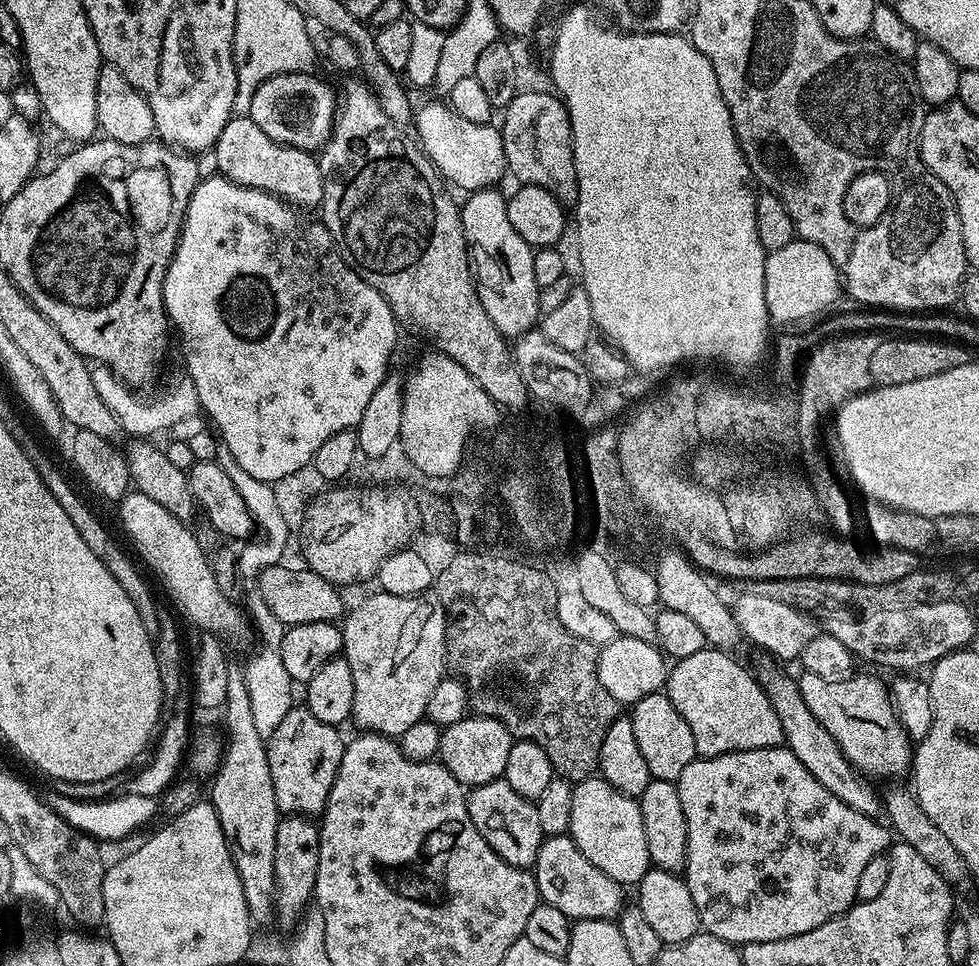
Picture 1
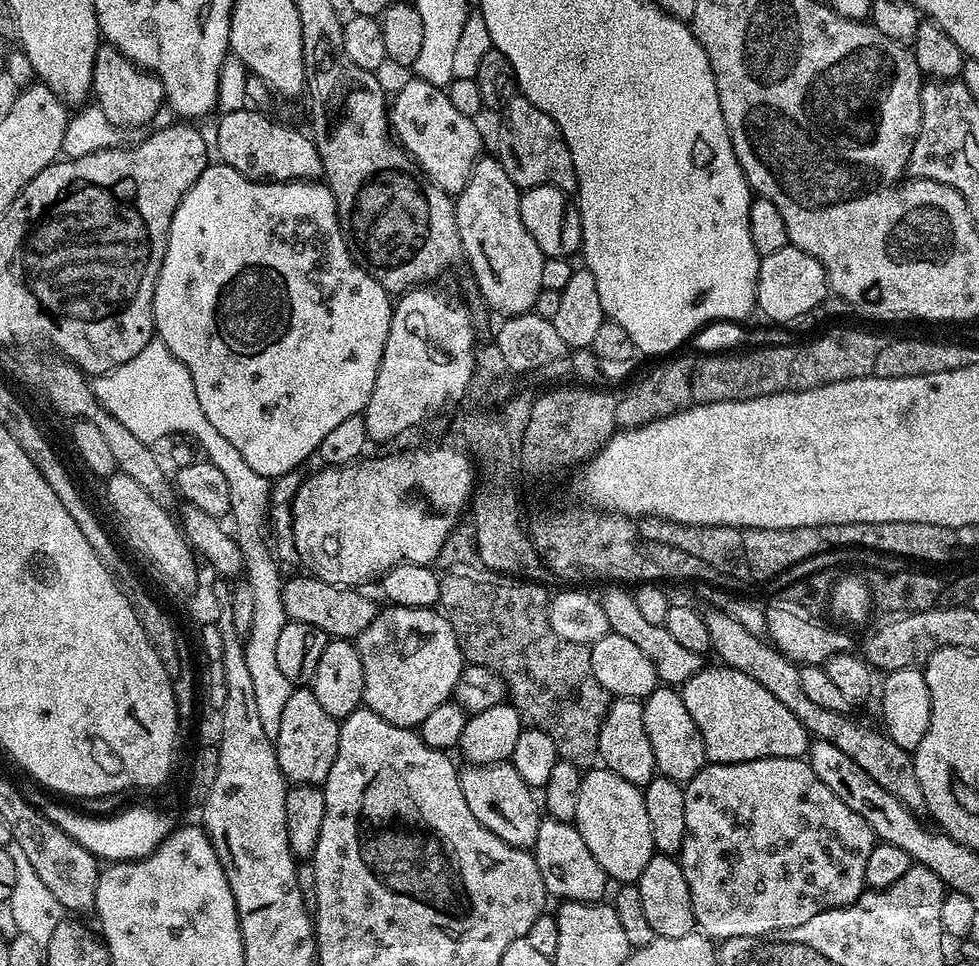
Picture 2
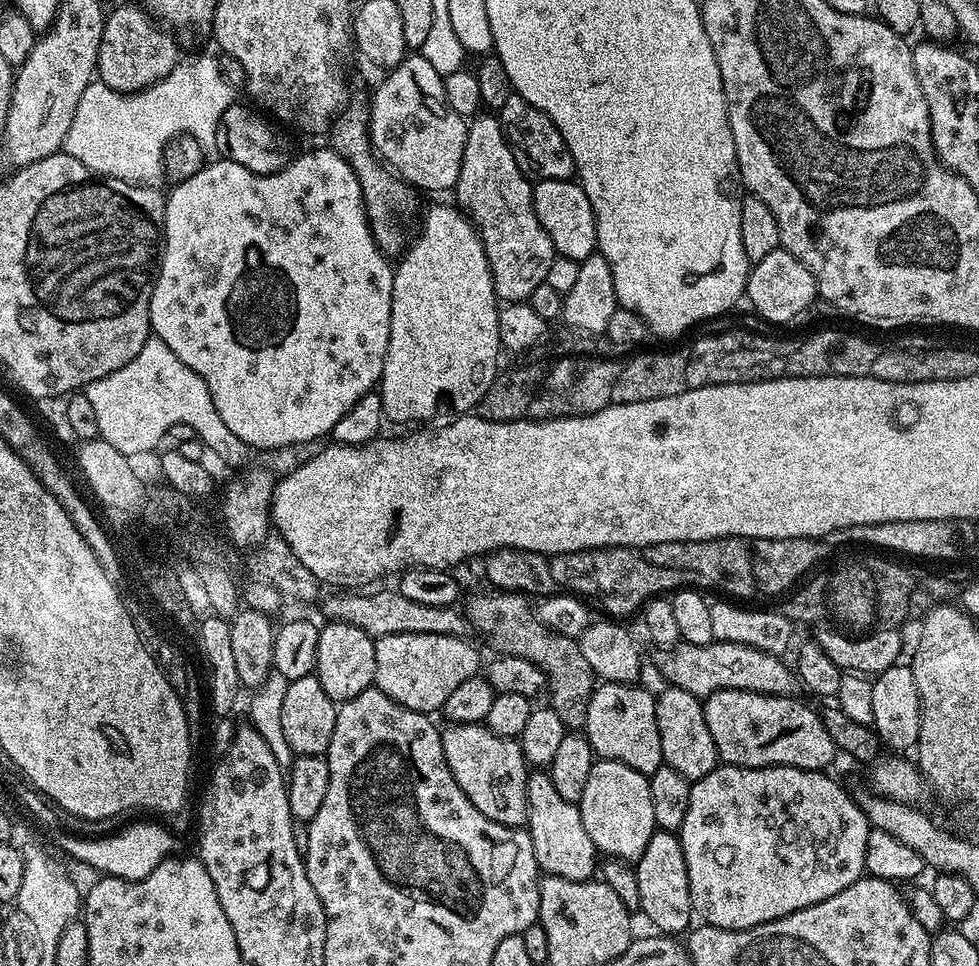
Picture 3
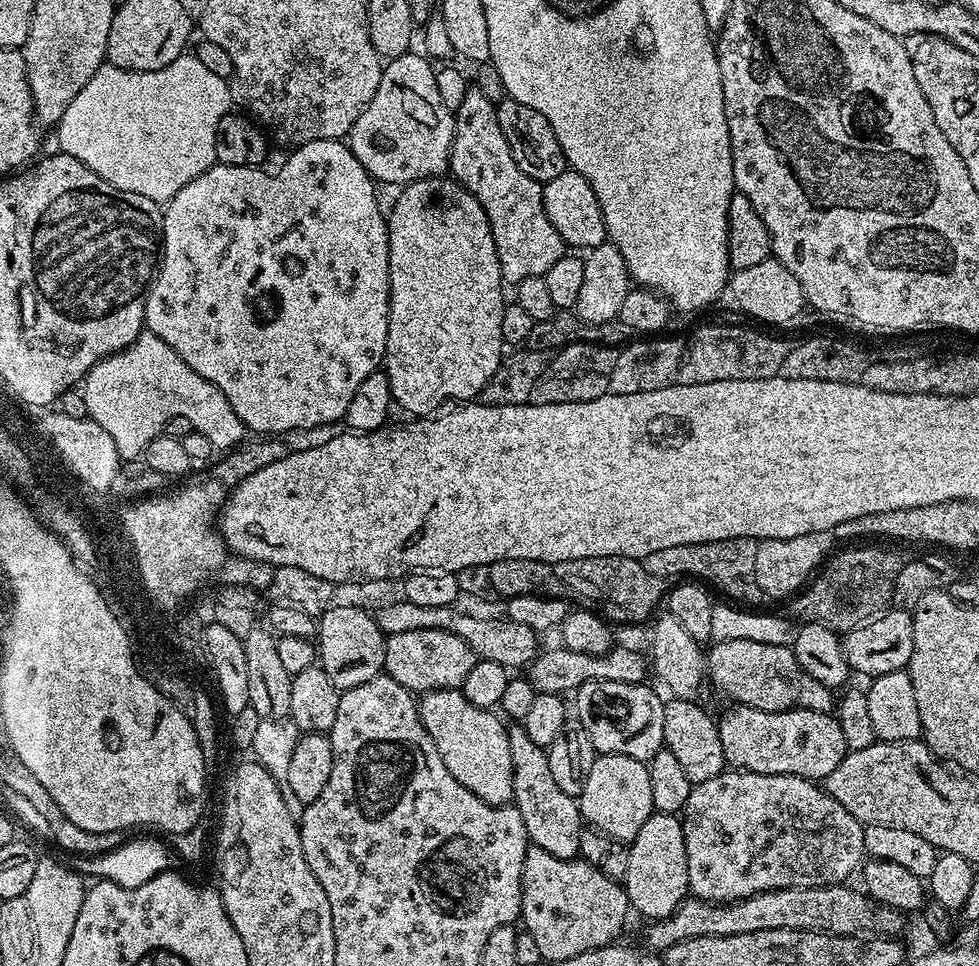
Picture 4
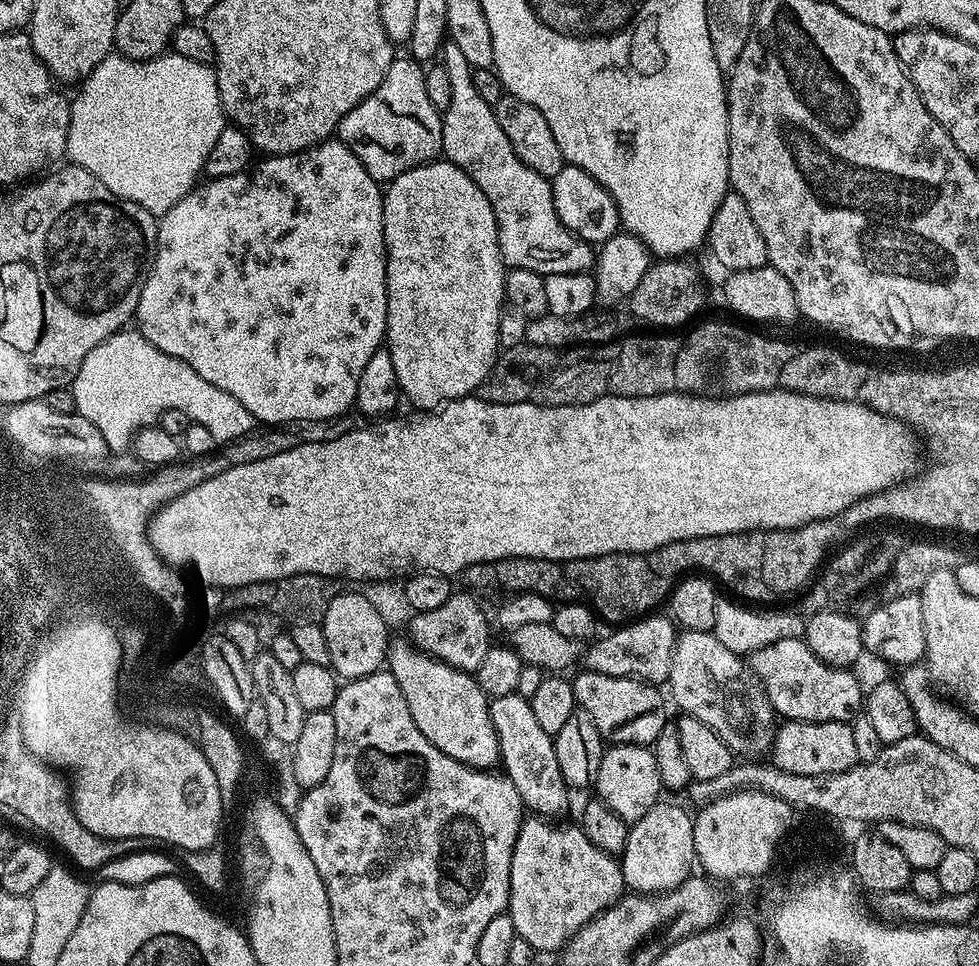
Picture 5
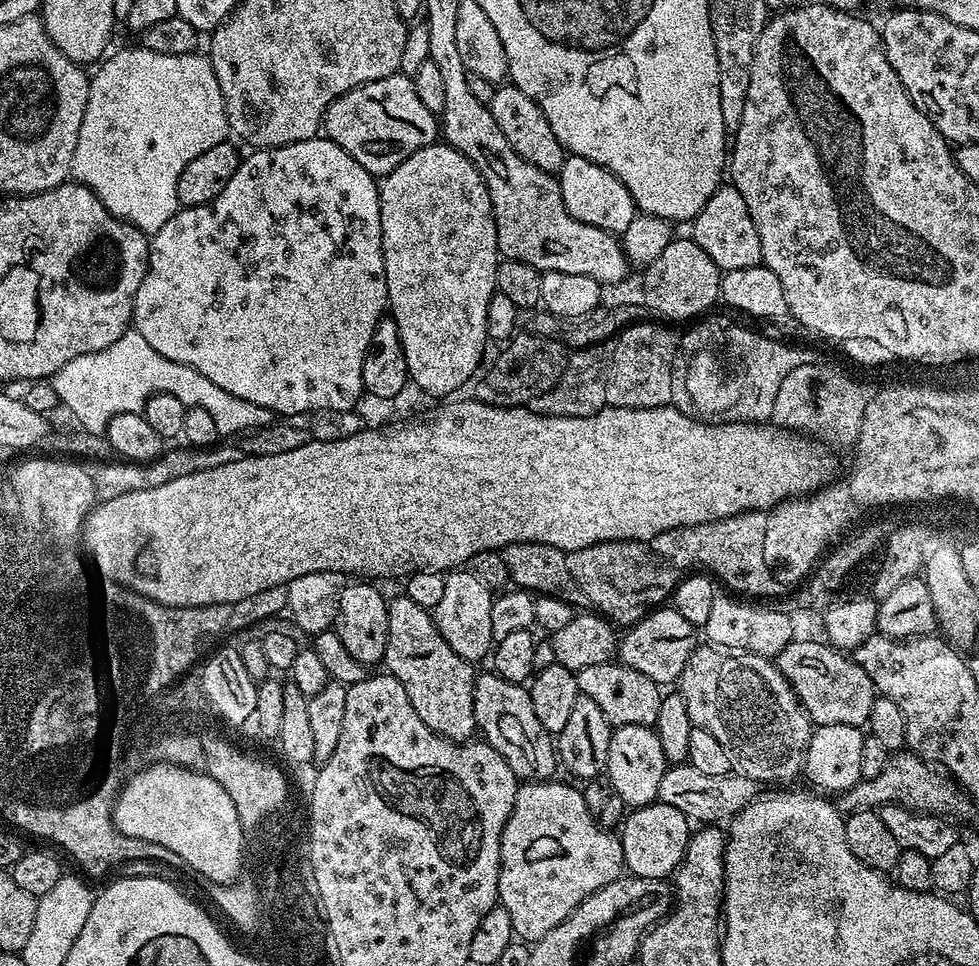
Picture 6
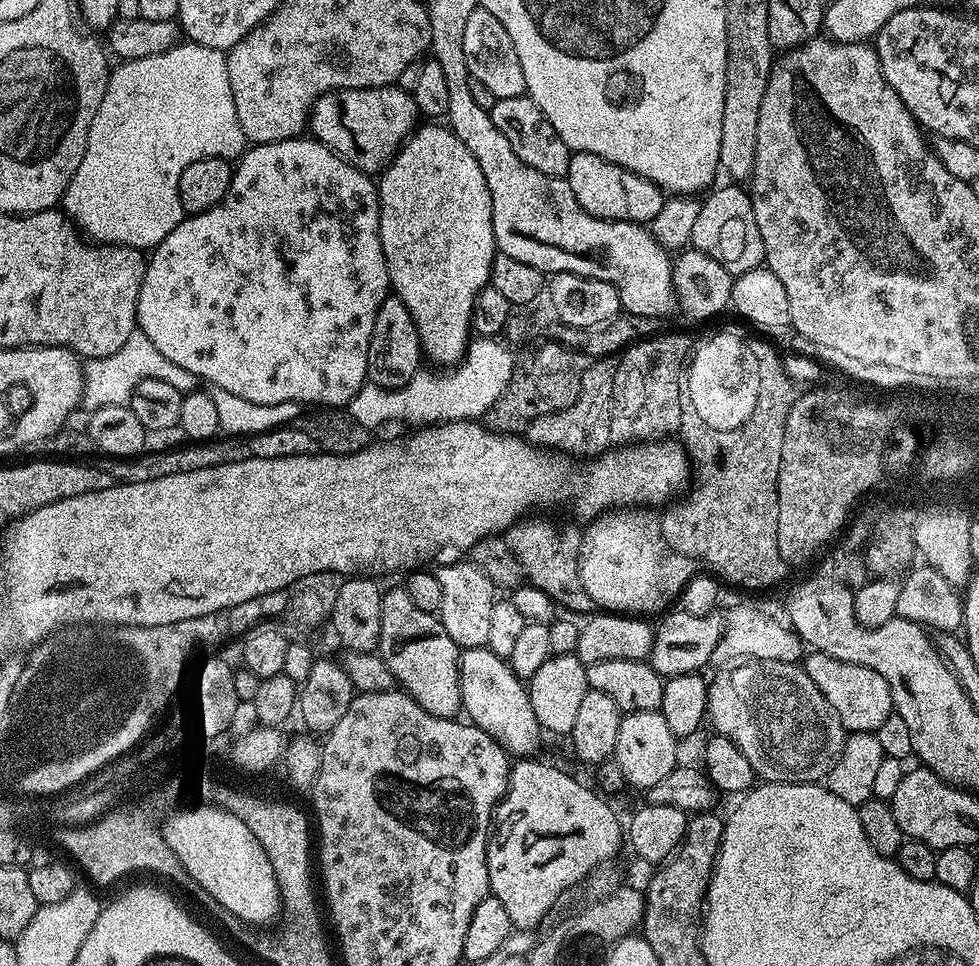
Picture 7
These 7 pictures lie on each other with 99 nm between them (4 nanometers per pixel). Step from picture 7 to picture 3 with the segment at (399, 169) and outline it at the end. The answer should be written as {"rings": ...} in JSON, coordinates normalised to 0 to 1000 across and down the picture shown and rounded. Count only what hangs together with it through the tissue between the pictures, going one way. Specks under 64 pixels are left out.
{"rings":[[[445,211],[434,222],[421,258],[419,253],[400,283],[398,350],[386,405],[393,432],[409,439],[417,439],[420,435],[440,436],[437,434],[444,429],[453,410],[462,413],[467,428],[485,423],[509,387],[507,376],[513,365],[509,346],[511,319],[501,271],[486,235],[469,214],[459,211]]]}

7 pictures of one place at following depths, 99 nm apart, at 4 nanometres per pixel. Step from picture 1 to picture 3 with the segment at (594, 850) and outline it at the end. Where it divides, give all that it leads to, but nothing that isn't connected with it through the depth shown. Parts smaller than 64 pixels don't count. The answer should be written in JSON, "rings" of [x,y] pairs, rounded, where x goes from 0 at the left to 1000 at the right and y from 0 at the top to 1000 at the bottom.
{"rings":[[[610,786],[603,797],[603,805],[599,805],[599,818],[594,818],[594,826],[590,830],[594,855],[599,855],[599,863],[607,872],[610,883],[626,886],[629,890],[649,892],[654,889],[664,872],[666,862],[671,860],[668,847],[668,830],[664,826],[663,804],[652,797],[639,793],[630,787]]]}

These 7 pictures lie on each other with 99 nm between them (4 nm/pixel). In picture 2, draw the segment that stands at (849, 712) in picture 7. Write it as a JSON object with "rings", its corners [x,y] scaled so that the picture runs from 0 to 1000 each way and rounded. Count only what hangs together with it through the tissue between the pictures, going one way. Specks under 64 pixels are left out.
{"rings":[[[621,607],[617,614],[612,614],[611,620],[615,631],[619,631],[621,649],[626,654],[635,656],[637,660],[644,660],[658,677],[664,681],[664,685],[670,692],[671,701],[679,709],[697,710],[703,703],[714,696],[717,690],[716,676],[697,669],[697,665],[691,665],[677,645],[668,646],[656,640],[649,626],[647,614],[637,607]]]}

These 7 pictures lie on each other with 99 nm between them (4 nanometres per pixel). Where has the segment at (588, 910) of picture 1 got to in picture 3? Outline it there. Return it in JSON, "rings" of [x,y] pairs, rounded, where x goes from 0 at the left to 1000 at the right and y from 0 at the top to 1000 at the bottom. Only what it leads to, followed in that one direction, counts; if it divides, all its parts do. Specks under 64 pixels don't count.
{"rings":[[[540,798],[537,830],[539,831],[537,856],[545,876],[545,888],[553,904],[556,907],[578,909],[582,913],[606,910],[610,906],[609,889],[611,889],[607,872],[603,863],[599,863],[599,855],[594,855],[591,835],[578,830],[578,826],[574,826],[574,822],[566,818],[566,810],[559,798]]]}

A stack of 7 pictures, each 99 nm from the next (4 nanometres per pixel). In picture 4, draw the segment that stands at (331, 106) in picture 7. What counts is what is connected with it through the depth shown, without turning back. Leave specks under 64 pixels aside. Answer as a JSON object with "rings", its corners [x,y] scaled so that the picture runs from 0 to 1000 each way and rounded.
{"rings":[[[433,56],[408,58],[391,67],[382,101],[366,118],[358,138],[358,152],[361,159],[370,168],[370,172],[380,182],[381,187],[412,193],[422,186],[434,186],[440,182],[453,183],[459,177],[458,169],[462,163],[462,148],[466,122],[463,116],[451,110],[451,100],[447,98],[446,71],[440,70],[438,59]]]}

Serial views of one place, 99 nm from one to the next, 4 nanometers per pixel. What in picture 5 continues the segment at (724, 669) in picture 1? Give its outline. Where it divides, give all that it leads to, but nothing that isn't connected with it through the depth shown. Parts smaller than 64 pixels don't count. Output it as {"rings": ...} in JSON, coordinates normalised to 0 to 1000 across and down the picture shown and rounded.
{"rings":[[[801,745],[792,755],[787,787],[793,794],[807,801],[852,801],[870,795],[876,788],[872,781],[869,748],[860,745],[856,747]]]}

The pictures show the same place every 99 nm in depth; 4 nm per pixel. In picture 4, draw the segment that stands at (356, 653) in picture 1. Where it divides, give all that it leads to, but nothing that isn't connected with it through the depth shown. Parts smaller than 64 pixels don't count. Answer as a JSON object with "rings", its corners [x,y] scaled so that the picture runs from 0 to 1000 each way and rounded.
{"rings":[[[415,652],[415,656],[402,656],[392,664],[392,696],[398,702],[402,702],[402,706],[407,706],[415,715],[422,718],[442,716],[448,712],[469,713],[487,682],[480,669],[472,665],[472,660],[456,652]]]}

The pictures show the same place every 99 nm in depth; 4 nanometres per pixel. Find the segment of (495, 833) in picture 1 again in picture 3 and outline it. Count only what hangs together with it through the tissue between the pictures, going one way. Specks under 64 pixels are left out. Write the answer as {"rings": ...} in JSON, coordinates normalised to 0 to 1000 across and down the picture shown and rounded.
{"rings":[[[459,748],[449,759],[451,776],[460,793],[460,801],[472,814],[476,826],[510,853],[532,856],[539,847],[537,810],[541,792],[531,775],[530,765],[505,760],[494,749]]]}

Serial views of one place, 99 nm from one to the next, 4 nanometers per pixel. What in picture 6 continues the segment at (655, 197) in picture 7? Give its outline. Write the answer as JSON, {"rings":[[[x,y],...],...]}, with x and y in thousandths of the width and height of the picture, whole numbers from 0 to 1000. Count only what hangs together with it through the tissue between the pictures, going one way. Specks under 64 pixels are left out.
{"rings":[[[581,160],[570,179],[574,207],[578,209],[578,217],[590,230],[599,230],[599,234],[611,234],[611,238],[619,238],[626,242],[636,242],[639,234],[648,230],[652,216],[644,197],[623,176],[611,172],[593,161]]]}

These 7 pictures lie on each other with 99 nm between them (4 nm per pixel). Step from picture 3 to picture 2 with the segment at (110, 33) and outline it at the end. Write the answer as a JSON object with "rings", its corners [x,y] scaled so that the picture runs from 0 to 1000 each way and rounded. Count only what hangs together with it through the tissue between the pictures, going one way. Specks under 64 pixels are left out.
{"rings":[[[106,43],[98,53],[93,98],[97,111],[108,118],[108,122],[121,135],[143,133],[151,128],[163,116],[163,108],[169,107],[168,90],[161,80],[148,75],[136,62],[130,62],[116,47]]]}

